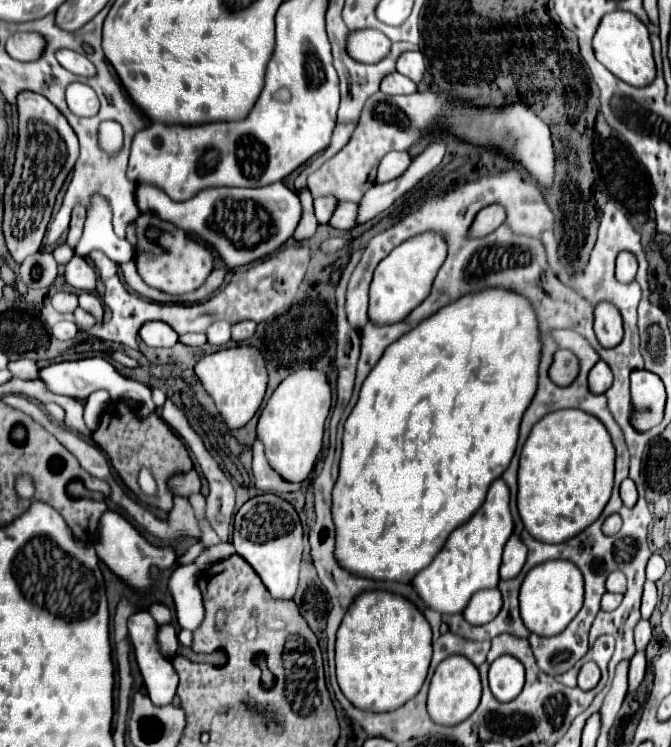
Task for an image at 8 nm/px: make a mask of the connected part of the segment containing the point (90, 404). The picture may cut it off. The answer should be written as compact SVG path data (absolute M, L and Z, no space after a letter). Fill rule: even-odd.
M94 391L88 399L86 399L86 405L84 405L84 421L86 421L86 427L90 431L94 431L98 425L100 425L100 417L102 417L102 411L106 407L106 401L110 399L110 395L106 395L106 391Z

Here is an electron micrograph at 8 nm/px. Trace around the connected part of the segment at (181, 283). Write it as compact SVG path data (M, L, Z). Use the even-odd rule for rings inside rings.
M140 215L138 221L140 223L136 223L136 229L138 229L140 255L136 257L136 265L138 265L140 277L150 287L156 287L156 289L172 293L172 295L182 295L182 293L190 293L190 291L198 289L204 283L204 279L210 275L212 265L214 265L210 247L196 239L190 239L180 229L172 229L168 223L162 223L154 215ZM142 229L148 239L146 245L140 245Z

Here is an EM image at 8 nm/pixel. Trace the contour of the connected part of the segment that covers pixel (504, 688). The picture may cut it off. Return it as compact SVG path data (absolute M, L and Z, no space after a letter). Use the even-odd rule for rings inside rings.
M502 655L490 665L488 681L492 695L498 701L508 703L516 699L524 687L524 667L512 655Z

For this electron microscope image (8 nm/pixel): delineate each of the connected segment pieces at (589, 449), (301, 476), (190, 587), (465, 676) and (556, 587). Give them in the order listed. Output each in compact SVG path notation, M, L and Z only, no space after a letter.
M560 409L538 421L520 455L518 513L524 529L542 543L564 543L590 527L614 485L614 445L606 427L580 409Z
M302 369L282 381L272 397L268 399L266 407L258 419L258 439L264 445L266 459L270 467L290 483L302 483L322 449L322 435L324 423L330 413L330 385L322 371L316 369Z
M194 563L176 567L168 583L168 591L174 599L177 621L181 627L184 626L184 629L190 629L190 631L194 631L204 619L202 593L196 583L196 573L198 569Z
M450 655L448 659L444 659L436 671L434 671L434 677L430 681L430 691L428 691L428 715L432 717L434 723L438 725L446 725L446 727L452 727L452 725L458 725L462 723L464 719L468 719L478 703L480 703L480 675L478 675L478 669L462 655Z
M546 561L536 565L520 587L520 617L530 633L540 637L554 637L562 633L578 615L584 599L584 581L578 567L570 561Z

